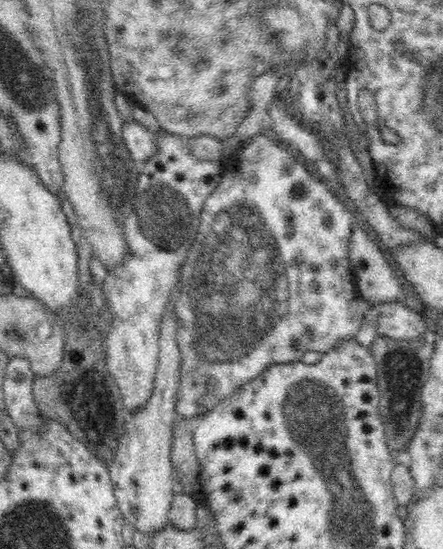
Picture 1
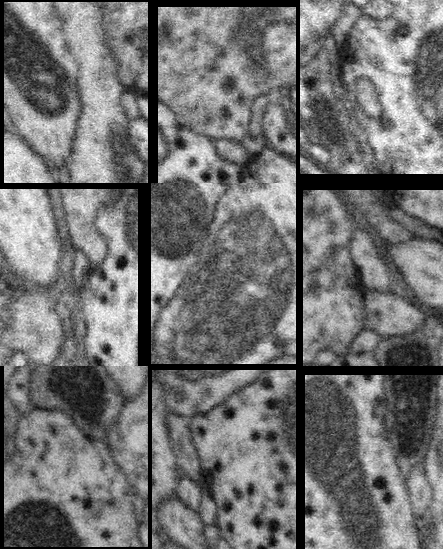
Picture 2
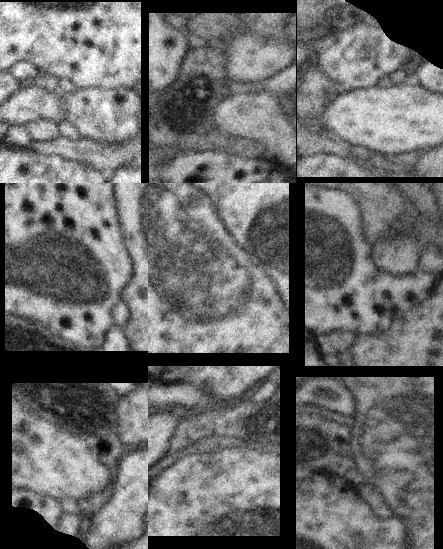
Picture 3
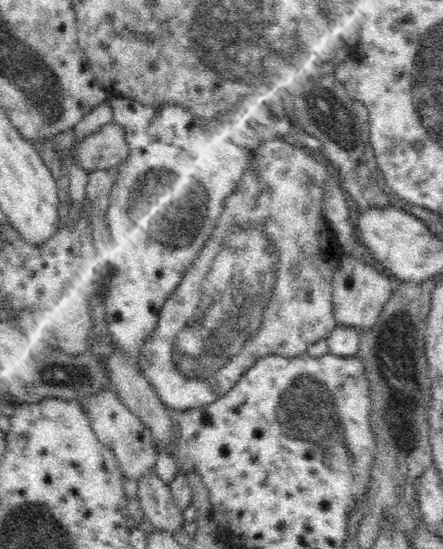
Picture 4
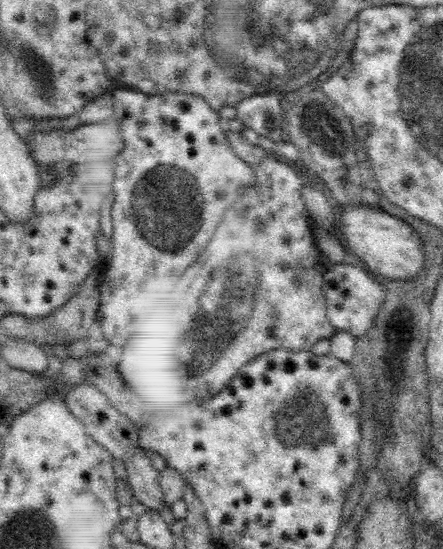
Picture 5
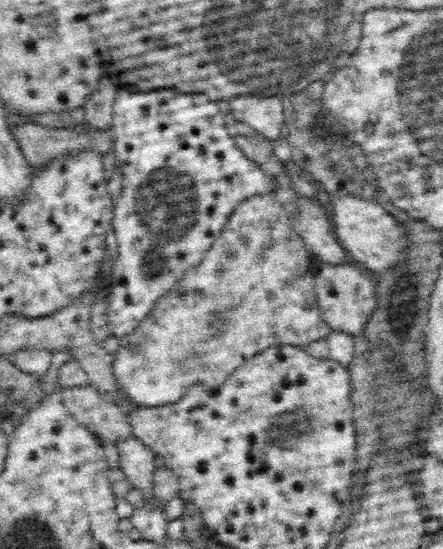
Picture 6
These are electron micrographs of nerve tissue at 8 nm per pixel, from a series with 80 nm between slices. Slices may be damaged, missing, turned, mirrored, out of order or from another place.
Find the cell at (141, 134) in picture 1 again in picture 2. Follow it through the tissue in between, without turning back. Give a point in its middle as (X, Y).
(139, 132)

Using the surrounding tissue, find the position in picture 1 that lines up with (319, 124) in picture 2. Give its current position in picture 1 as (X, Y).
(320, 132)

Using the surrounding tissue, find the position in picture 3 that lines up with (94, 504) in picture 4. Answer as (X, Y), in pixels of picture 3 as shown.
(74, 49)

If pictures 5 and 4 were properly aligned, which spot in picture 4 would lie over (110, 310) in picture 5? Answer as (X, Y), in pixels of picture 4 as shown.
(121, 301)

